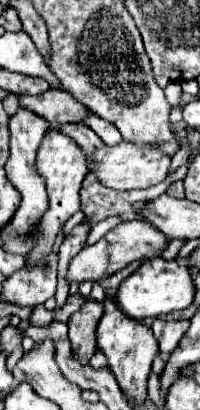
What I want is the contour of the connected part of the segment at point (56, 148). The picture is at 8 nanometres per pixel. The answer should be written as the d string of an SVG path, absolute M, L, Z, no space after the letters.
M50 132L44 140L42 140L42 146L38 150L38 156L36 156L36 172L46 180L46 190L48 190L48 210L46 214L42 214L42 218L34 224L32 228L32 242L34 242L34 248L26 254L26 266L36 266L38 262L42 262L50 252L52 252L52 246L54 246L54 240L58 236L58 232L62 230L62 226L68 222L68 218L72 218L72 214L76 214L80 210L80 184L84 180L84 176L88 174L88 168L86 168L86 156L84 152L78 148L78 144L74 140L70 140L68 136L60 134L60 132Z

